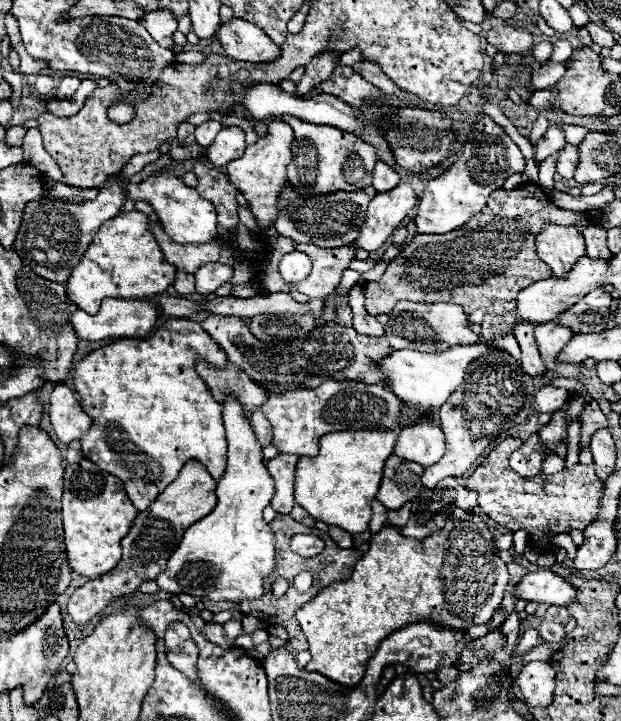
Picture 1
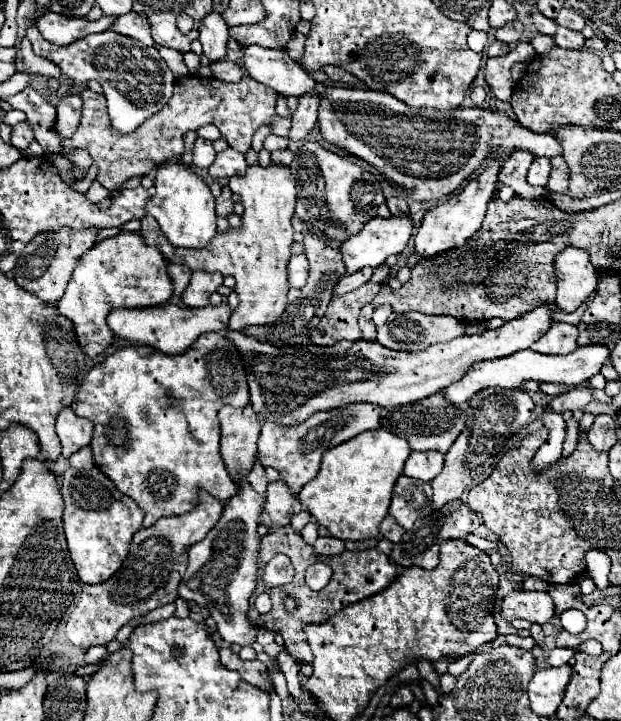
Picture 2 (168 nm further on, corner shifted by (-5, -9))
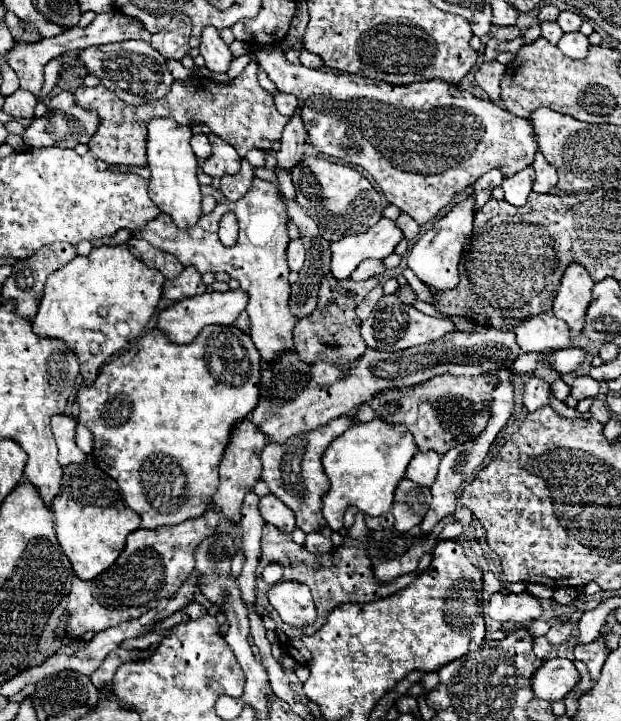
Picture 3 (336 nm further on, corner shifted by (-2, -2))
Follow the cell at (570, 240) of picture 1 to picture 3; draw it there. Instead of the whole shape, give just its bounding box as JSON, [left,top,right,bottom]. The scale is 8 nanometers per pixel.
[552,265,592,339]

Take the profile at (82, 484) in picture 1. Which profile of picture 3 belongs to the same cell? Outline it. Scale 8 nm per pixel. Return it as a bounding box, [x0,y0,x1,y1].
[52,463,140,579]

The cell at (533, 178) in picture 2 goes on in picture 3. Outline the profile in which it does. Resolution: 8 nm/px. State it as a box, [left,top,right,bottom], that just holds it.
[502,167,534,207]

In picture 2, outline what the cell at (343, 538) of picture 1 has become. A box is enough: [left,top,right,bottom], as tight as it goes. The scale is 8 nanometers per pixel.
[315,536,345,556]

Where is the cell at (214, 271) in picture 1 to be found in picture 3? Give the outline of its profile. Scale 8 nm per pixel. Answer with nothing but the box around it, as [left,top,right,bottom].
[162,267,206,301]

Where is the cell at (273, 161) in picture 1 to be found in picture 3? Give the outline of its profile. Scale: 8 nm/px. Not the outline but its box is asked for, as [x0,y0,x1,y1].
[136,177,296,365]

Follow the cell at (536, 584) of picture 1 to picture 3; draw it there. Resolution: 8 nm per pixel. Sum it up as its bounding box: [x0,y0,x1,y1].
[488,593,542,625]

